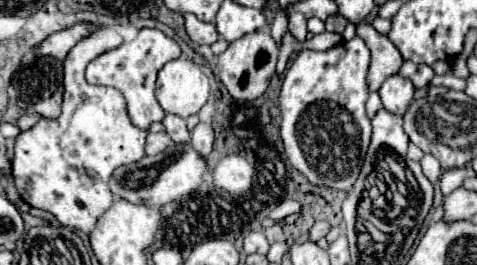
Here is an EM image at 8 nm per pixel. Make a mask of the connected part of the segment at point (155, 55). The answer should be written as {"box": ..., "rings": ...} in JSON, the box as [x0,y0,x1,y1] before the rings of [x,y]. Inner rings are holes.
{"box":[87,28,181,130],"rings":[[[141,28],[139,36],[131,42],[125,42],[113,50],[107,50],[99,54],[89,66],[87,66],[87,82],[89,84],[101,84],[101,86],[111,86],[119,90],[125,100],[127,100],[127,112],[129,118],[135,126],[141,130],[149,130],[153,122],[161,122],[165,118],[163,108],[155,100],[155,78],[157,72],[169,62],[179,58],[181,50],[179,44],[171,38],[167,38],[161,30],[151,30],[151,28]]]}

